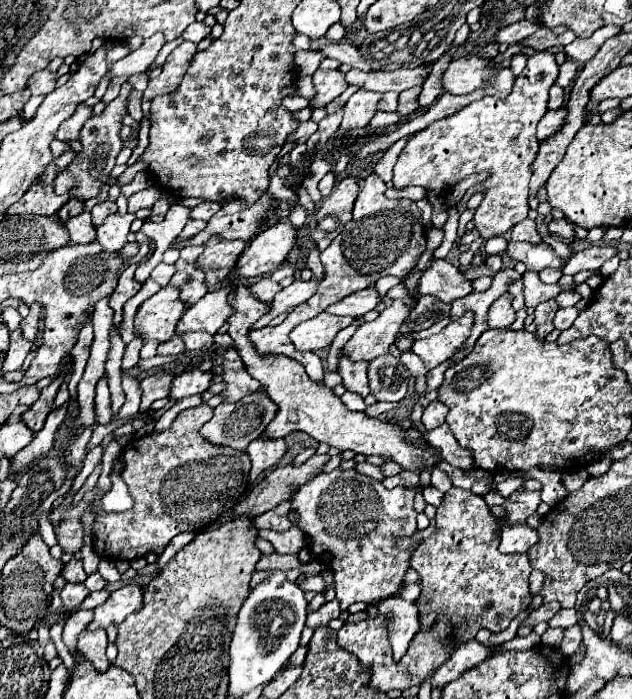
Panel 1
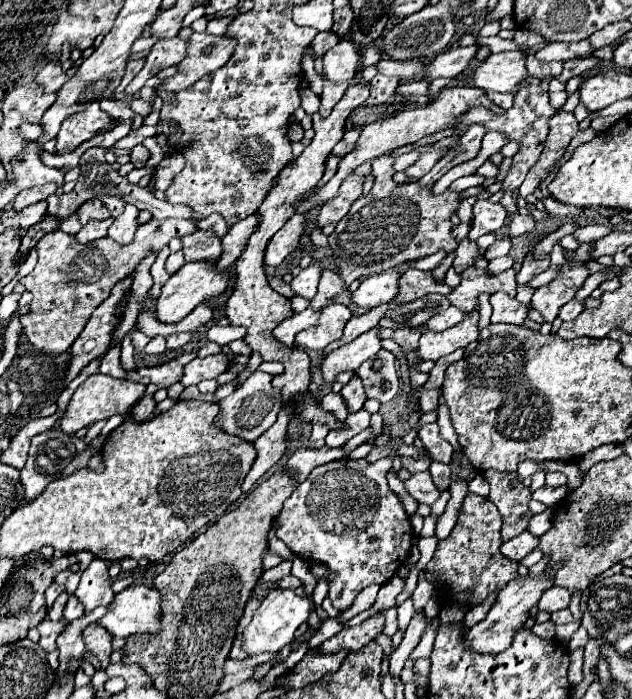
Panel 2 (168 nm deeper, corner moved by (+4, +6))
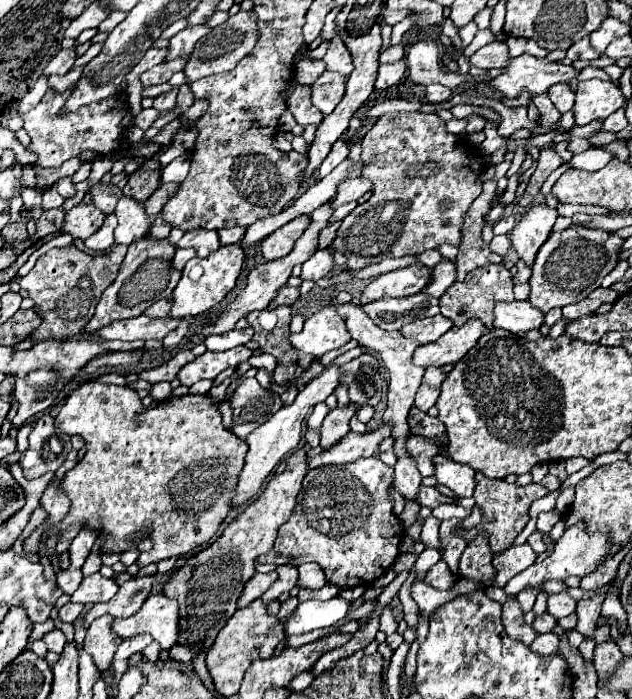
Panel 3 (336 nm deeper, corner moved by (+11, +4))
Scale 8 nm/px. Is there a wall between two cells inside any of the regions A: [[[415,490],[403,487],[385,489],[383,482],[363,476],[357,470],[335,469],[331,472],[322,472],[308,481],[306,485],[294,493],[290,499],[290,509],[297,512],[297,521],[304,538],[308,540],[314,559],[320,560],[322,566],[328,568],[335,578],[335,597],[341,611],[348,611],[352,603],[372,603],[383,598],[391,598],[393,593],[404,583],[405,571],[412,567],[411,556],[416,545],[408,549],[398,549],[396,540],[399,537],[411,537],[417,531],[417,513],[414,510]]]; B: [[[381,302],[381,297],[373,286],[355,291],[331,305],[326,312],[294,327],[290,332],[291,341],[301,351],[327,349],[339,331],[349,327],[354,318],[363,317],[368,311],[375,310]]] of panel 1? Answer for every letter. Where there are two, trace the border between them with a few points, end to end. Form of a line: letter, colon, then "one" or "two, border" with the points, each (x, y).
A: one
B: two, border (326, 312), (349, 315), (353, 318)

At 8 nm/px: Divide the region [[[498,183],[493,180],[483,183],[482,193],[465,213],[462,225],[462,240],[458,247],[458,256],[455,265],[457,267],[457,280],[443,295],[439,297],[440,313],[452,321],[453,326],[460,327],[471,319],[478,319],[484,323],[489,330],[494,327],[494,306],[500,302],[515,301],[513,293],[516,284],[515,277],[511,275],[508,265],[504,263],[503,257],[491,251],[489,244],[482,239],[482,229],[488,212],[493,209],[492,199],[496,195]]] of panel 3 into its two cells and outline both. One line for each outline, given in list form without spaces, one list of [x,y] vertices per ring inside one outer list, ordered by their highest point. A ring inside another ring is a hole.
[[[493,180],[483,183],[482,193],[465,213],[462,225],[462,240],[458,247],[458,256],[455,265],[457,267],[457,280],[462,282],[473,269],[487,263],[504,263],[503,257],[491,251],[489,244],[482,239],[482,229],[488,212],[493,209],[492,199],[496,195],[498,183]]]
[[[487,263],[481,267],[473,269],[467,274],[464,281],[456,280],[443,295],[439,297],[440,313],[452,321],[453,326],[460,327],[465,325],[471,319],[478,319],[484,323],[489,330],[494,327],[494,306],[500,302],[515,301],[513,293],[514,285],[516,284],[515,277],[511,275],[506,263]]]

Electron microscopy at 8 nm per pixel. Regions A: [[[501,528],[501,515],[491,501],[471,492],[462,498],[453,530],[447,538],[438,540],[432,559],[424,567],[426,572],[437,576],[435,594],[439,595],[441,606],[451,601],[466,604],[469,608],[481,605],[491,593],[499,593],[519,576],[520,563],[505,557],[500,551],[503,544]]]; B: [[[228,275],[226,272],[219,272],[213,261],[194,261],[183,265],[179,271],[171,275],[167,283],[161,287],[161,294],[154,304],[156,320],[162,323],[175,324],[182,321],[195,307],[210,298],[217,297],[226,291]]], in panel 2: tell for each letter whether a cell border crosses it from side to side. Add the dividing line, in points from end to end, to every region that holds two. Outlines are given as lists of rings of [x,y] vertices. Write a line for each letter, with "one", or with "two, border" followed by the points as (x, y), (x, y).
A: one
B: one

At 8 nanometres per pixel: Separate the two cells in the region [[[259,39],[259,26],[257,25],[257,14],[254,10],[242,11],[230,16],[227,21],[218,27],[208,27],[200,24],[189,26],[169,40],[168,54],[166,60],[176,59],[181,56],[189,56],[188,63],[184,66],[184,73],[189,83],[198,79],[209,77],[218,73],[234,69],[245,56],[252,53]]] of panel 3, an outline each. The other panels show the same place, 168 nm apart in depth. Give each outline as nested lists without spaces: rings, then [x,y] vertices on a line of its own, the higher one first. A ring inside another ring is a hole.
[[[254,10],[242,11],[230,16],[227,21],[211,29],[208,35],[205,35],[195,45],[189,56],[188,63],[184,66],[184,73],[189,83],[194,83],[198,79],[209,77],[218,73],[234,69],[239,65],[245,56],[252,53],[259,39],[259,26],[257,25],[257,14]]]
[[[204,24],[189,26],[187,29],[183,29],[183,31],[180,31],[180,33],[177,33],[177,35],[174,35],[169,40],[170,46],[167,48],[168,54],[166,60],[176,59],[181,56],[190,56],[198,41],[210,32],[211,27]]]

